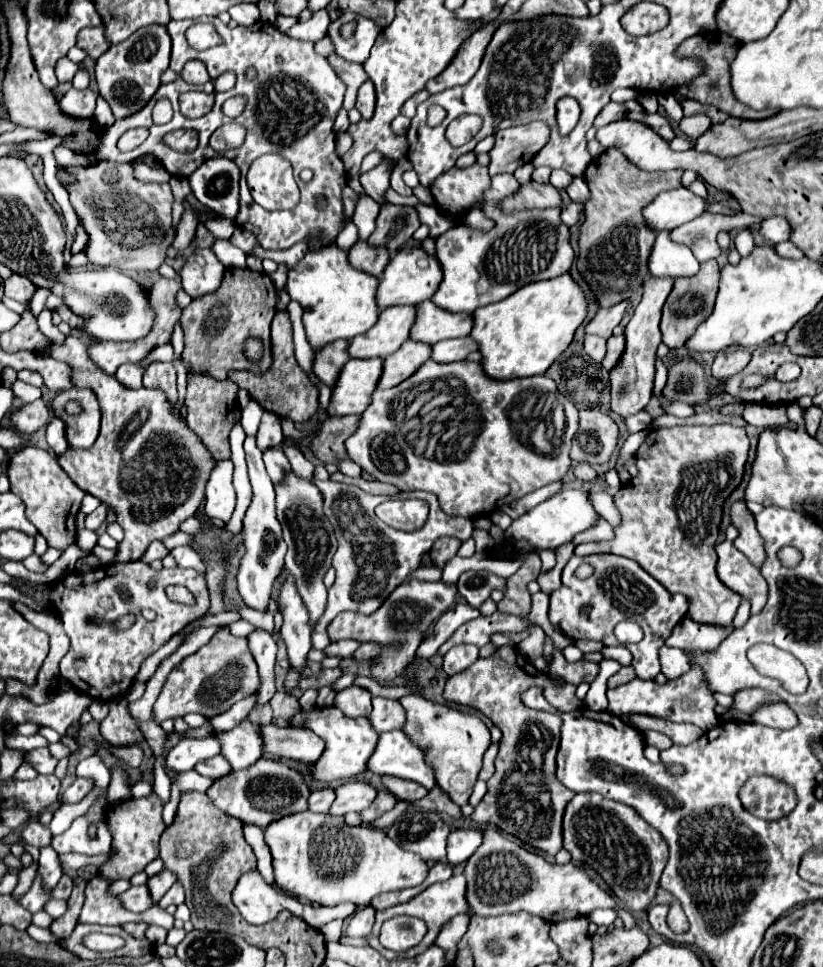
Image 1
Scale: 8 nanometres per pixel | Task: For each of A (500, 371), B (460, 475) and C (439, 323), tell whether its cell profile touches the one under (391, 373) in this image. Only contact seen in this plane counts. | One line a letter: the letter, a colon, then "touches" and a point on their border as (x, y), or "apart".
A: apart
B: touches (403, 379)
C: touches (419, 341)

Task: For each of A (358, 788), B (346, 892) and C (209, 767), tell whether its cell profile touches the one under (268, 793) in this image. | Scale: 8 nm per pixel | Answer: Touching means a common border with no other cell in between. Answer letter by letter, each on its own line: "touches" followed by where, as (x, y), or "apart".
A: apart
B: touches (283, 817)
C: touches (223, 775)

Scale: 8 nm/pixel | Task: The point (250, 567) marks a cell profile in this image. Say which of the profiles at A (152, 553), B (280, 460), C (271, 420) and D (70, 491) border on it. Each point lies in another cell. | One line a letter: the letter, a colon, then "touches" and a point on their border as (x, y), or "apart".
A: apart
B: touches (266, 469)
C: touches (256, 445)
D: apart

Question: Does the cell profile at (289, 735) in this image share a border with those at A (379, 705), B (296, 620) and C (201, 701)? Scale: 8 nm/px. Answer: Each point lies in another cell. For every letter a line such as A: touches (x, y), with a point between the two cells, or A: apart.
A: apart
B: apart
C: apart

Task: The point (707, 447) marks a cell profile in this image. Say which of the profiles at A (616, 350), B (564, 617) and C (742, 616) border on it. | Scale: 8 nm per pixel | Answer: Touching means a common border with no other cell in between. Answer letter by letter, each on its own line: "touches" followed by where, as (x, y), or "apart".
A: apart
B: touches (642, 569)
C: touches (736, 611)

